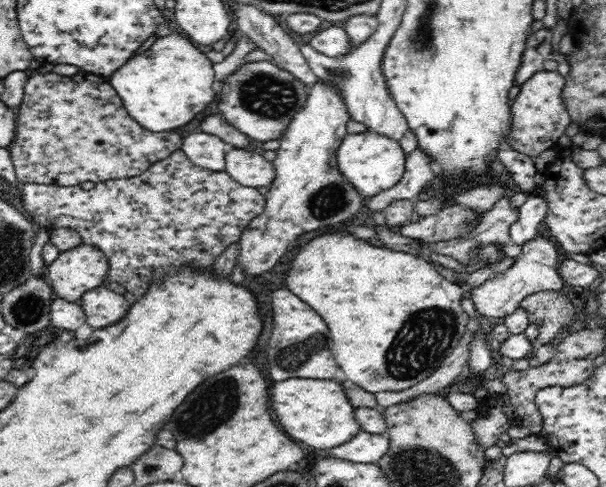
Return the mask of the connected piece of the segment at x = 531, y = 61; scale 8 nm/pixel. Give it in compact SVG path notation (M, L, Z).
M542 29L530 33L523 52L522 62L516 73L515 84L526 82L533 74L543 70L546 60L552 58L552 29Z

